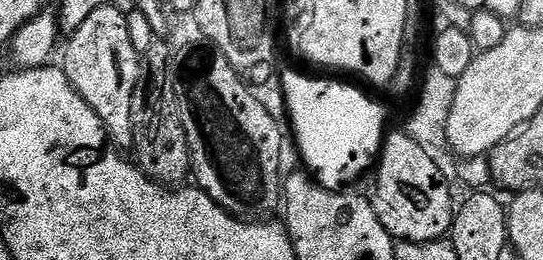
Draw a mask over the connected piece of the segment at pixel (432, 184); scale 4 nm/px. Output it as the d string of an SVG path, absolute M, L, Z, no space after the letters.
M405 131L399 133L391 132L384 138L383 148L379 156L377 169L377 186L371 192L373 210L383 223L383 227L398 242L414 241L423 243L424 241L440 241L453 228L453 214L455 212L455 200L453 193L449 190L450 182L444 173L439 171L436 163L411 139L411 135Z

